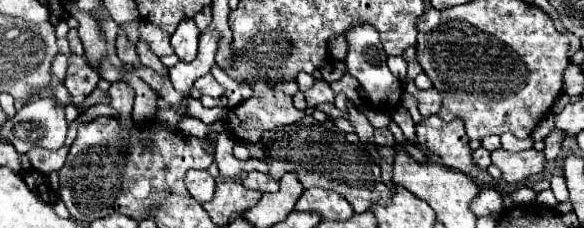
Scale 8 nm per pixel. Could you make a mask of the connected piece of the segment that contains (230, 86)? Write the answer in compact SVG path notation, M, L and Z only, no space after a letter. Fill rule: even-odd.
M217 64L213 65L211 73L217 82L224 87L224 96L228 99L229 108L234 108L237 104L252 96L253 90L249 85L239 83L230 78Z

